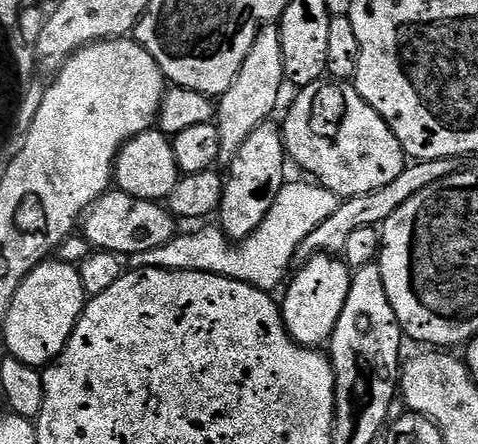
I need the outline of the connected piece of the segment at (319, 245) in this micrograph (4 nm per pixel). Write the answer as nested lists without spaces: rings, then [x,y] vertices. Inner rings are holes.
[[[443,157],[433,161],[413,160],[411,163],[405,164],[402,175],[398,175],[398,179],[392,180],[391,183],[386,183],[386,187],[378,187],[378,191],[370,191],[366,195],[343,198],[340,206],[334,211],[334,215],[330,215],[330,219],[322,219],[318,223],[318,227],[314,227],[314,231],[310,231],[310,235],[306,235],[306,239],[302,239],[296,252],[296,261],[306,262],[310,258],[318,256],[319,253],[343,254],[346,243],[350,240],[350,231],[358,231],[358,227],[383,226],[384,221],[390,219],[390,215],[394,215],[394,211],[398,211],[398,207],[402,207],[402,203],[406,203],[406,199],[414,199],[414,195],[418,195],[418,191],[426,191],[426,187],[439,181],[445,181],[446,178],[457,172],[458,161],[455,157]]]

